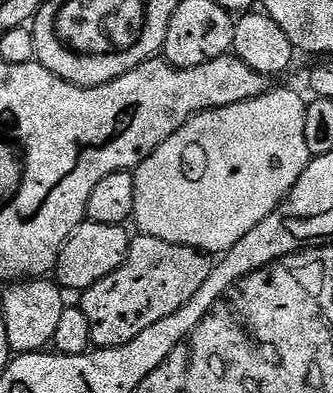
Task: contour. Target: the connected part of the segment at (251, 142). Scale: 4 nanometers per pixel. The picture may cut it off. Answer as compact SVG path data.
M274 87L272 90L264 92L262 96L251 98L247 102L239 102L231 106L222 108L212 108L209 112L200 112L197 116L192 116L182 128L175 130L163 146L159 146L147 157L142 164L137 165L133 172L135 178L135 210L133 211L132 223L137 224L136 231L143 236L159 238L163 242L171 242L179 246L188 248L198 248L206 254L224 254L230 252L235 245L240 242L263 218L267 218L277 207L284 202L285 195L293 189L295 182L299 182L299 174L309 165L311 159L307 150L307 137L303 135L303 122L305 121L306 97L301 97L297 92L288 92L285 88Z

